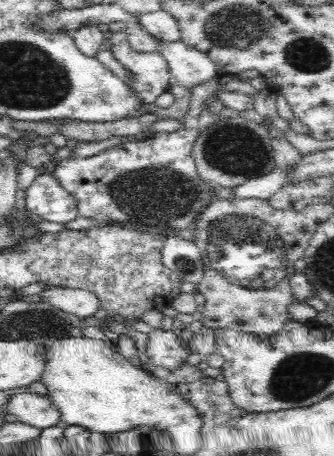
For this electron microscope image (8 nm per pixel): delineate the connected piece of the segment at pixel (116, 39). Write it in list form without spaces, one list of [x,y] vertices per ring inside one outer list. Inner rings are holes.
[[[127,31],[114,32],[109,41],[115,58],[129,75],[127,85],[145,103],[154,103],[172,82],[172,72],[159,51],[137,52],[129,47]]]

